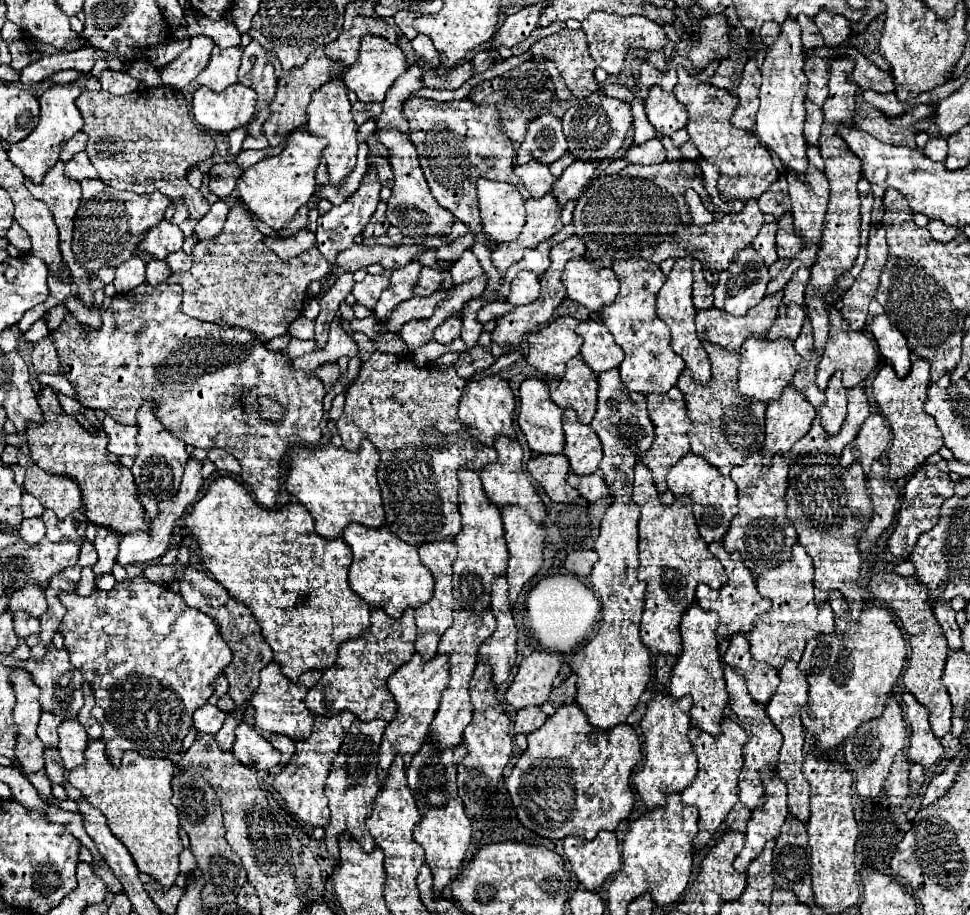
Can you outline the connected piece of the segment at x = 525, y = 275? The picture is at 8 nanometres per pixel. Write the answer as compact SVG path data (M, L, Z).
M518 272L512 280L512 292L508 296L508 302L514 306L524 306L534 302L540 296L540 282L538 274L532 272Z

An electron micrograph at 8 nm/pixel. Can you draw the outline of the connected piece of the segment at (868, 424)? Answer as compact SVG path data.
M874 412L866 418L864 426L856 434L856 438L846 444L840 464L844 468L852 466L852 462L860 462L864 472L870 472L870 464L880 458L880 454L886 450L890 442L890 428L882 414Z

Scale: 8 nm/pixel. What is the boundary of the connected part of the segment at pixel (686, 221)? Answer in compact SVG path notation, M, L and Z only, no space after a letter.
M688 160L672 166L626 166L616 176L600 176L574 208L574 234L586 240L586 256L592 256L602 266L610 266L612 260L632 256L660 264L666 258L682 258L692 254L692 258L698 258L710 274L706 280L716 284L716 272L726 270L730 260L734 260L734 256L758 236L764 224L764 214L760 212L756 200L748 200L744 210L728 214L710 204L710 200L702 200L708 212L712 212L714 222L708 226L696 226L686 208L686 188L694 188L700 196L704 196L700 170L696 164L690 168Z

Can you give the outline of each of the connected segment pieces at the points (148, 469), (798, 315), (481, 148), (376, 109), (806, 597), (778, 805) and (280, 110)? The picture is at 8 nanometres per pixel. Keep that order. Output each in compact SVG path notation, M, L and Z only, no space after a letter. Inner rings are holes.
M144 402L142 408L138 408L136 414L138 420L138 436L136 436L136 444L140 448L140 452L134 458L134 466L132 466L132 474L134 474L134 482L138 486L138 490L142 494L150 494L154 500L162 502L172 498L178 488L180 488L180 480L184 474L184 466L188 460L188 452L182 440L174 438L160 420L156 420L154 416L154 404L152 402Z
M790 304L786 316L778 316L776 322L772 324L772 328L768 332L768 338L770 340L776 340L776 338L796 340L798 334L800 334L800 330L802 330L804 318L806 318L804 308L802 306L796 306L796 304Z
M410 96L404 102L404 116L410 124L410 140L418 148L418 160L424 170L426 182L432 190L432 196L442 208L452 212L460 222L464 222L476 234L476 246L472 248L480 266L488 276L488 288L484 296L494 294L502 286L502 276L494 268L490 254L492 250L486 244L486 234L480 226L480 212L476 200L476 180L488 178L508 184L520 184L520 178L512 172L514 168L514 146L500 126L500 114L492 104L474 104L472 100L456 102L436 102L420 96Z
M356 102L352 104L352 114L358 126L362 126L366 120L376 120L376 116L380 116L382 104L364 104L364 102Z
M796 542L792 546L790 560L778 564L776 568L764 572L756 578L756 588L764 598L772 600L772 608L762 620L756 622L756 628L750 632L748 640L752 646L752 656L760 662L774 666L776 670L786 662L798 662L802 658L804 646L816 634L830 634L834 630L834 614L828 602L814 604L814 566L812 558L804 552L804 548Z
M768 766L764 776L764 804L762 808L756 808L748 820L746 828L746 844L738 858L734 860L734 868L738 872L746 872L748 864L764 850L764 844L768 840L778 838L780 826L784 824L788 816L788 802L786 802L786 784L780 780L776 772L772 772Z
M316 48L302 66L298 68L292 68L288 72L284 72L280 78L278 78L278 84L276 84L276 96L274 100L270 102L270 116L266 118L266 122L262 124L262 134L268 138L268 144L274 148L282 142L284 136L288 136L290 132L294 132L298 126L306 124L308 118L306 118L306 106L310 102L310 96L314 90L318 90L322 84L326 84L328 80L344 74L346 68L342 68L338 62L334 60L328 60L326 54L324 54L324 48Z

